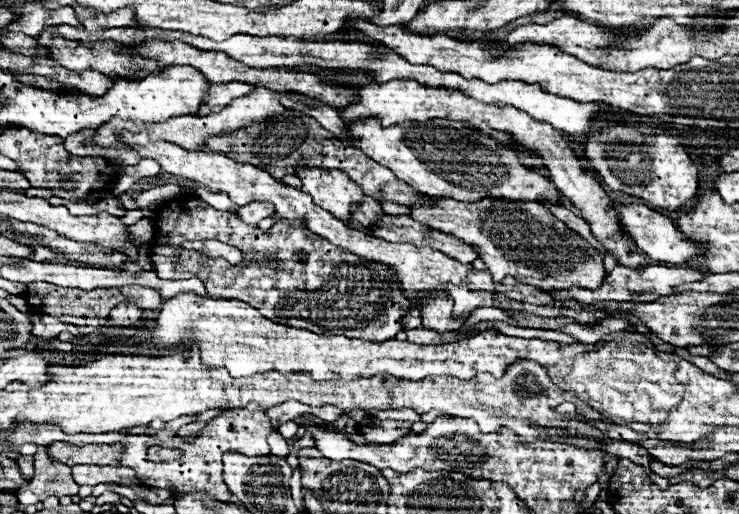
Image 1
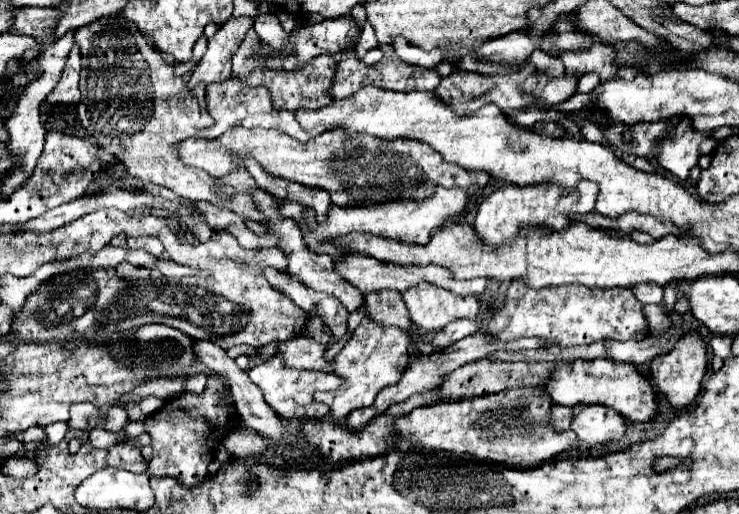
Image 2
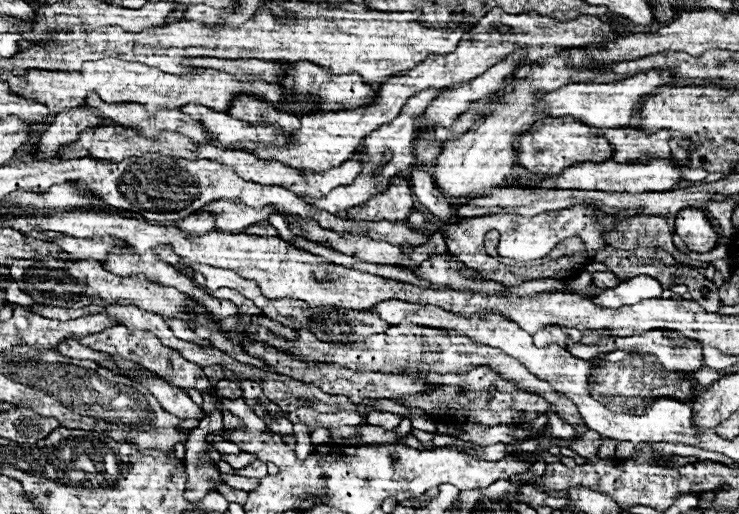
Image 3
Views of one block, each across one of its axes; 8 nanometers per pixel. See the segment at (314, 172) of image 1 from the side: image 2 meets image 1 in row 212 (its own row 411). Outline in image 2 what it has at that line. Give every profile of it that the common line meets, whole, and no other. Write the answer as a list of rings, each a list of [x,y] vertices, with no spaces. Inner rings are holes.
[[[364,316],[360,326],[354,330],[352,338],[334,358],[334,372],[346,378],[344,386],[340,386],[338,392],[317,393],[316,400],[330,405],[330,416],[334,416],[334,420],[346,418],[356,408],[372,406],[376,394],[382,388],[396,384],[400,380],[402,372],[408,366],[408,346],[410,346],[408,332],[396,326],[382,326]]]

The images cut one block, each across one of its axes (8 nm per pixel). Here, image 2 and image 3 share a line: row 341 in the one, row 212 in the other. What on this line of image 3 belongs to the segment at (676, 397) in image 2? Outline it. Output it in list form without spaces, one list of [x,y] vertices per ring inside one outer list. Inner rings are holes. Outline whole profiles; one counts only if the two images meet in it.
[[[696,208],[688,212],[678,212],[674,232],[684,240],[692,252],[710,252],[718,246],[718,234],[706,214]]]

